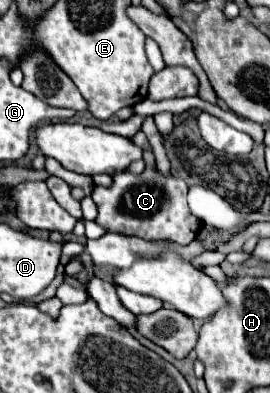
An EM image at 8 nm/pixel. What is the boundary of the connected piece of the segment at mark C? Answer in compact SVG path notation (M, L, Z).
M146 167L140 175L134 175L126 169L122 173L112 175L110 187L94 185L92 199L98 205L96 223L100 223L112 233L134 235L146 241L170 239L178 245L188 245L190 241L194 241L198 229L202 227L202 221L190 213L186 193L186 181L174 175L162 175L154 167Z

